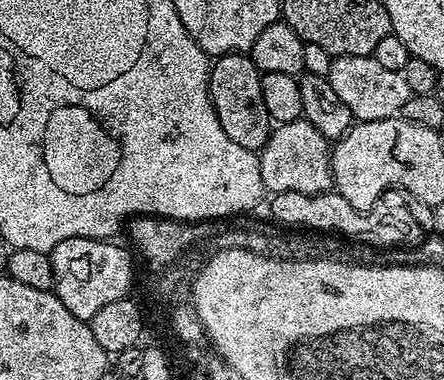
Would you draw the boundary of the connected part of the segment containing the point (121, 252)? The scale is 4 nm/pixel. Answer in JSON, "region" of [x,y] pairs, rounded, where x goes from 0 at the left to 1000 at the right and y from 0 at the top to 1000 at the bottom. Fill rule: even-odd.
{"region":[[[169,621],[167,626],[149,626],[149,637],[131,637],[131,647],[122,647],[115,658],[113,676],[119,700],[119,747],[117,755],[124,766],[126,782],[140,795],[140,805],[149,805],[149,816],[158,816],[158,826],[167,826],[167,837],[203,847],[212,837],[212,826],[221,826],[221,816],[230,816],[230,805],[248,805],[248,795],[266,795],[282,787],[291,776],[288,768],[297,758],[297,679],[300,666],[286,663],[279,653],[268,653],[266,645],[252,642],[261,637],[245,637],[234,626],[209,626],[205,621]]]}

